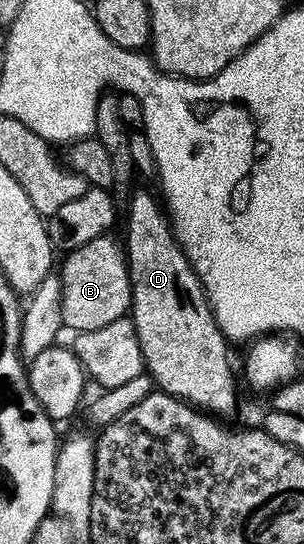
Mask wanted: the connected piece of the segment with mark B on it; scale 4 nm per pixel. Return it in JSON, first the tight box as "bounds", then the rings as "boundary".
{"bounds":[62,235,130,334],"boundary":[[[114,235],[97,237],[84,247],[71,249],[62,265],[62,324],[75,334],[108,327],[130,312],[130,268],[126,266],[123,242]]]}

